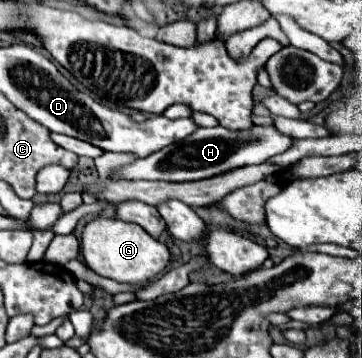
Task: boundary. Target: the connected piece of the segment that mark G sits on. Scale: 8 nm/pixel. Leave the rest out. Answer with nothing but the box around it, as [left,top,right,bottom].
[81,217,171,285]

